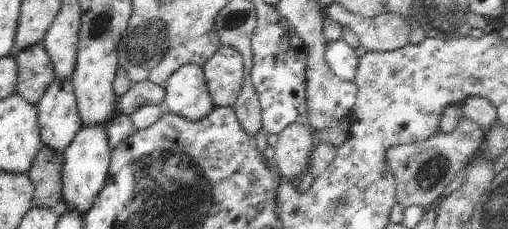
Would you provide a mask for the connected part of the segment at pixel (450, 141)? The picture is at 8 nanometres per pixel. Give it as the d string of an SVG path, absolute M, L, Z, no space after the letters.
M461 118L457 128L451 134L443 134L441 129L425 142L393 146L387 150L387 164L393 172L396 182L396 198L404 207L419 205L429 210L436 207L442 199L445 188L453 180L459 179L460 172L480 150L487 131L469 118Z

